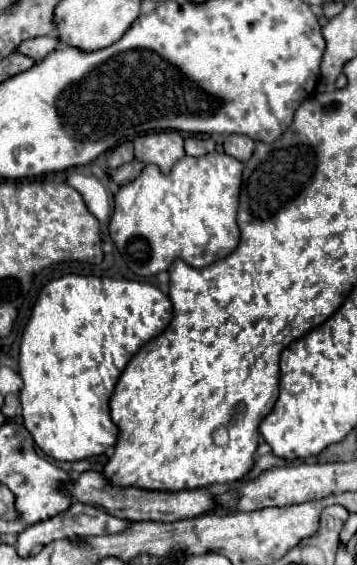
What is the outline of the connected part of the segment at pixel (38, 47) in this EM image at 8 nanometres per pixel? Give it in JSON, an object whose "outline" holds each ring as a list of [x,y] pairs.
{"outline":[[[53,34],[53,36],[41,36],[41,38],[31,38],[27,42],[21,42],[17,46],[17,52],[19,54],[27,54],[27,56],[31,56],[35,60],[43,60],[49,52],[55,50],[57,44],[59,44],[57,34]]]}

